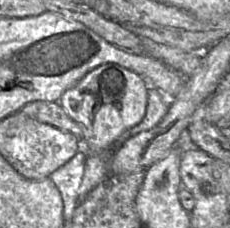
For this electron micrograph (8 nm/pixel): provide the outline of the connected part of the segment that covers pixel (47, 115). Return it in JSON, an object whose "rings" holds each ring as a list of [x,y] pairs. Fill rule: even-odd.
{"rings":[[[35,101],[35,102],[31,102],[26,104],[21,110],[20,112],[22,112],[23,114],[41,122],[44,124],[49,124],[59,130],[62,130],[64,132],[69,132],[73,135],[75,135],[77,137],[77,139],[81,142],[81,147],[82,147],[82,142],[83,142],[83,131],[81,129],[81,127],[75,122],[73,121],[68,114],[65,112],[65,110],[63,109],[63,107],[61,106],[60,103],[58,102],[46,102],[46,101]]]}

